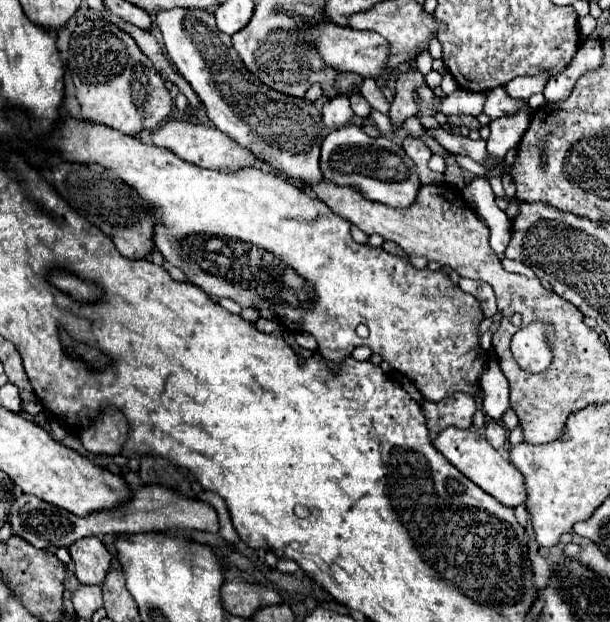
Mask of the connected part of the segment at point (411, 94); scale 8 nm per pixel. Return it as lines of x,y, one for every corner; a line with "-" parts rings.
409,71
409,73
399,75
397,93
395,93
395,99
389,109
389,119
391,119
393,131
399,131
405,119
419,113
417,87
423,83
425,83
425,77
419,71

